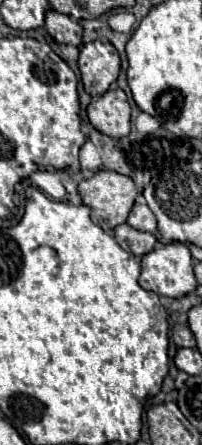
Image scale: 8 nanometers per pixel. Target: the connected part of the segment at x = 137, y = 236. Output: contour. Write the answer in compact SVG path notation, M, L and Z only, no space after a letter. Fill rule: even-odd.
M120 224L118 228L114 228L114 238L126 252L132 252L134 256L144 256L156 246L154 234L140 232L128 224Z

